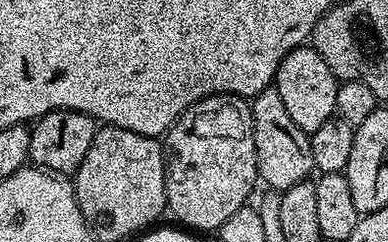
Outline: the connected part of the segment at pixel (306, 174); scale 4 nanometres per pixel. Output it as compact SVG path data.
M274 86L263 88L257 96L251 97L252 129L254 130L254 150L256 151L256 171L259 179L264 180L272 188L277 188L277 193L284 193L290 186L298 186L298 182L309 179L313 175L316 163L314 162L314 150L309 133L296 125L286 111L286 105L278 95Z

